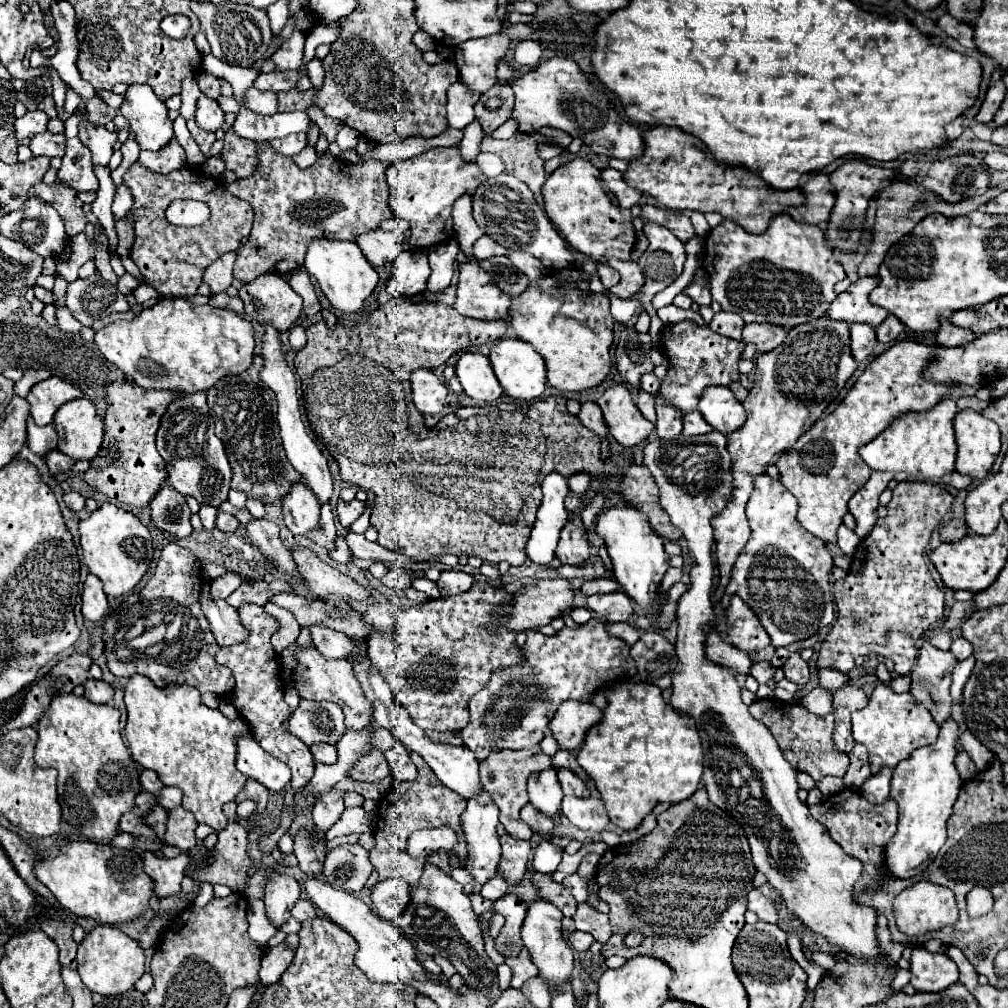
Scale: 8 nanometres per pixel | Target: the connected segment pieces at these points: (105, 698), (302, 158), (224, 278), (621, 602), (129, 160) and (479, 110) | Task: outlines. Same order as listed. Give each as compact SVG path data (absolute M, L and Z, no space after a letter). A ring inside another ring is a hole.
M88 679L84 683L84 697L92 703L108 703L114 697L114 689L106 681Z
M306 147L306 149L302 149L298 155L294 155L292 157L292 161L298 165L298 167L310 167L310 165L314 165L314 161L316 161L316 151L314 151L314 147Z
M226 253L226 259L218 259L204 273L204 283L212 287L212 293L222 293L232 285L232 269L234 269L236 253Z
M614 591L608 595L592 595L588 597L588 609L600 619L606 619L610 623L628 621L634 613L632 599L624 591Z
M128 139L126 143L122 143L120 151L122 151L122 163L120 163L118 168L111 172L111 176L115 184L115 191L117 191L118 187L123 183L122 177L124 173L130 168L130 165L138 161L140 147L138 147L138 143L136 143L134 139Z
M498 81L494 87L490 87L488 91L483 93L474 107L475 116L481 124L484 133L492 133L496 131L504 121L508 121L512 117L512 110L514 108L514 93L512 87L504 81ZM503 89L503 106L500 111L486 111L484 103L501 92Z

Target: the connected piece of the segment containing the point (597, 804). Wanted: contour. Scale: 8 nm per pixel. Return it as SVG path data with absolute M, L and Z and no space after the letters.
M566 795L562 799L562 815L580 829L590 831L604 831L606 823L610 821L606 809L602 807L602 799L574 799L574 795Z

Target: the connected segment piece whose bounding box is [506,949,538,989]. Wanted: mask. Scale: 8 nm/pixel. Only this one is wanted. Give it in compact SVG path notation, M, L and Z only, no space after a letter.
M522 949L520 955L516 955L516 957L508 957L506 965L512 969L512 981L510 981L512 989L520 989L524 985L524 981L538 975L538 967L532 963L530 953L526 949Z

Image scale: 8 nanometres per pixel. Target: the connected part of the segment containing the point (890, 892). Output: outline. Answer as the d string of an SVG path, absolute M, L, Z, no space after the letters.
M842 789L840 793L828 797L824 803L810 807L810 813L814 819L818 819L832 835L832 839L852 857L860 859L864 869L862 869L862 877L854 884L853 899L860 905L868 905L872 907L876 913L880 915L888 915L890 917L890 907L892 907L892 899L906 887L910 887L914 883L914 879L908 881L900 881L900 879L888 879L888 876L882 875L882 849L884 845L892 839L894 831L896 831L896 821L898 821L898 807L892 799L888 799L886 803L880 805L872 805L868 801L864 801L858 791L852 789Z

